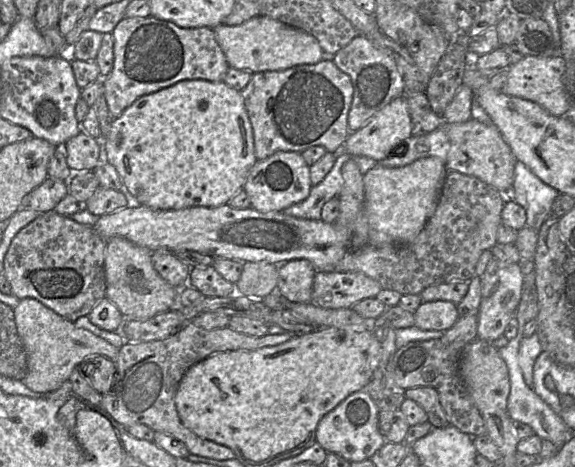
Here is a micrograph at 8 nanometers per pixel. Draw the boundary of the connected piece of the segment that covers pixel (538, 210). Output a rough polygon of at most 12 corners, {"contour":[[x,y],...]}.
{"contour":[[517,161],[511,193],[539,231],[559,191]]}

